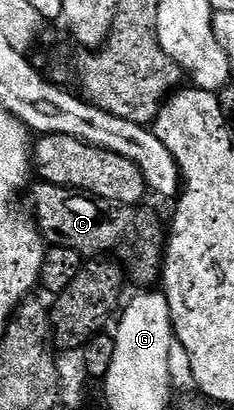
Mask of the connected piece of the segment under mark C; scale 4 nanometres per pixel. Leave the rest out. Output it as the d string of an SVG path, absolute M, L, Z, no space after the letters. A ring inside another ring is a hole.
M48 181L35 182L33 218L42 238L56 247L76 249L84 257L98 257L118 247L126 258L128 275L138 283L154 285L159 282L164 258L164 227L154 215L137 215L134 207L124 207L99 199L69 187L52 185ZM130 266L130 271L129 267Z

